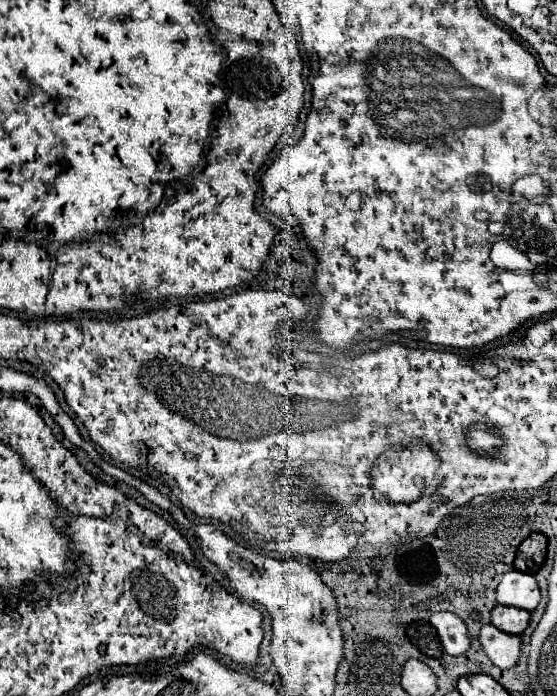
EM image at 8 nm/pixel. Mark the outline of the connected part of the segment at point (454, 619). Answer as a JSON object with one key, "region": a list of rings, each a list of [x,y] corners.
{"region":[[[439,612],[439,614],[431,616],[431,624],[437,630],[443,650],[449,656],[461,656],[469,650],[471,636],[469,636],[465,622],[459,616],[455,616],[451,612]]]}

